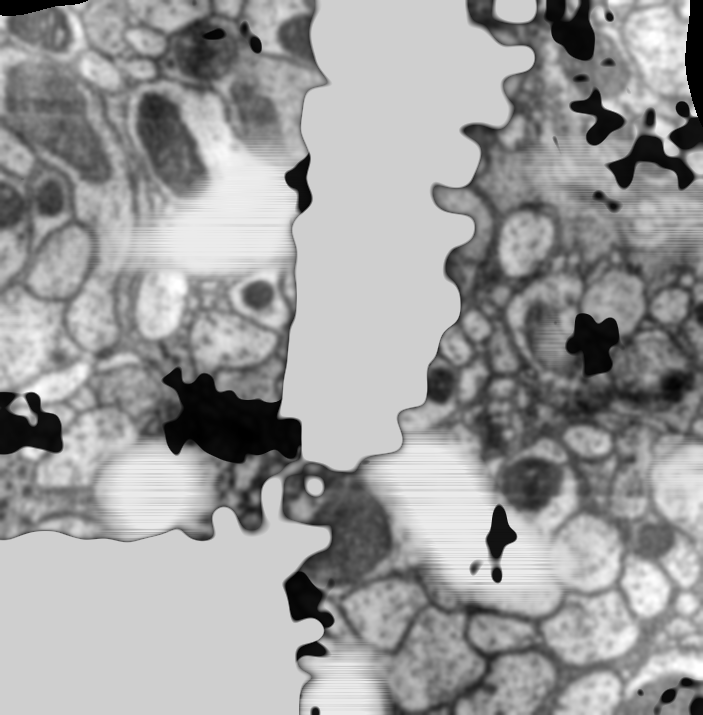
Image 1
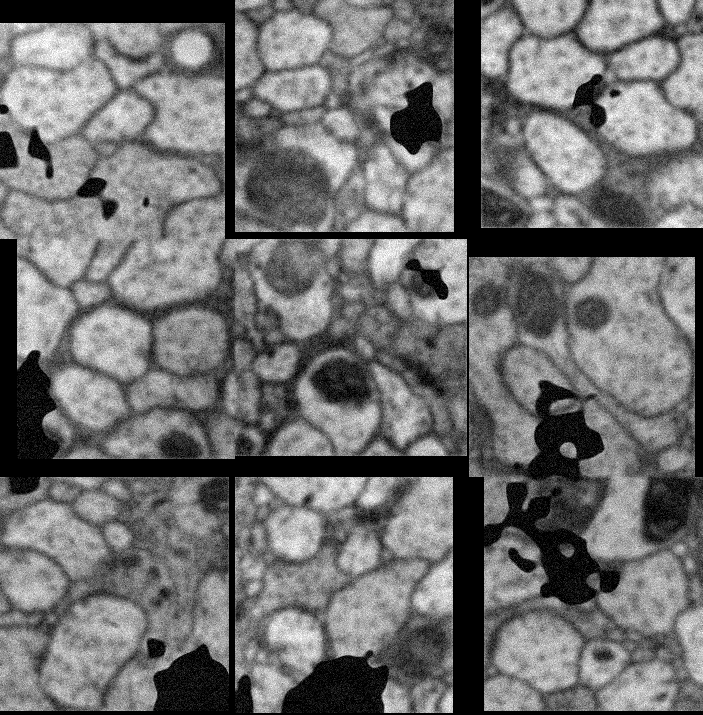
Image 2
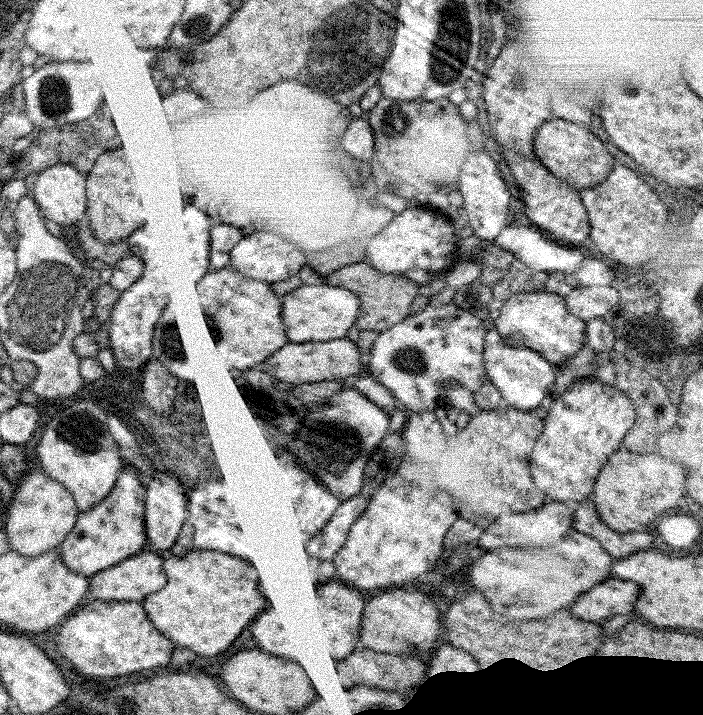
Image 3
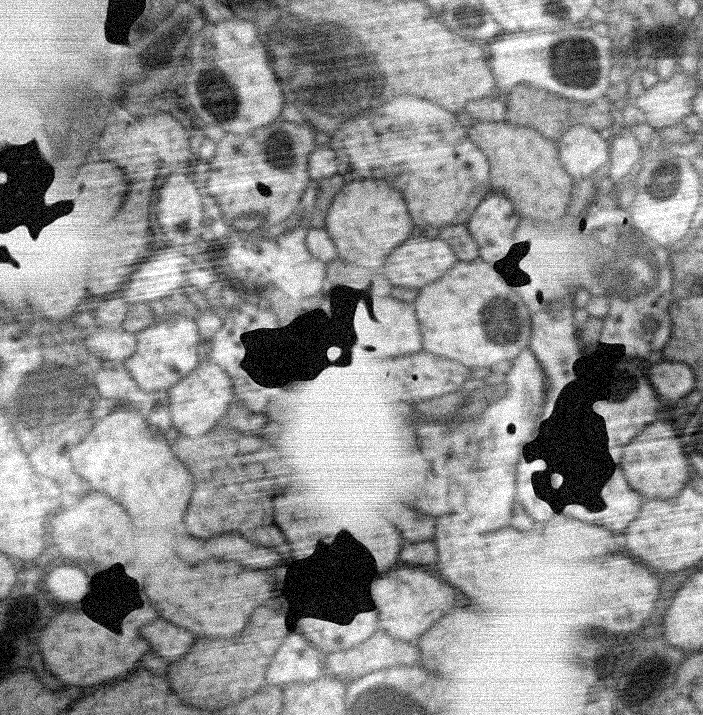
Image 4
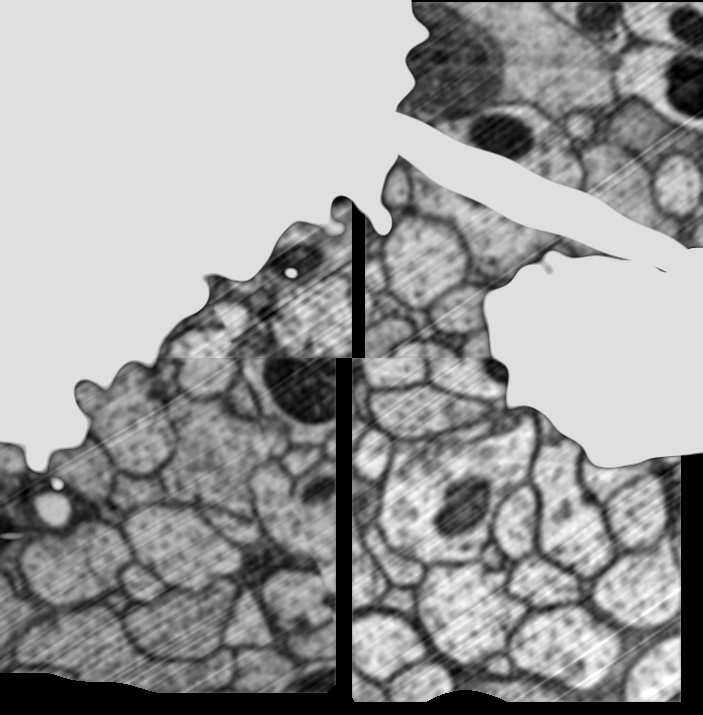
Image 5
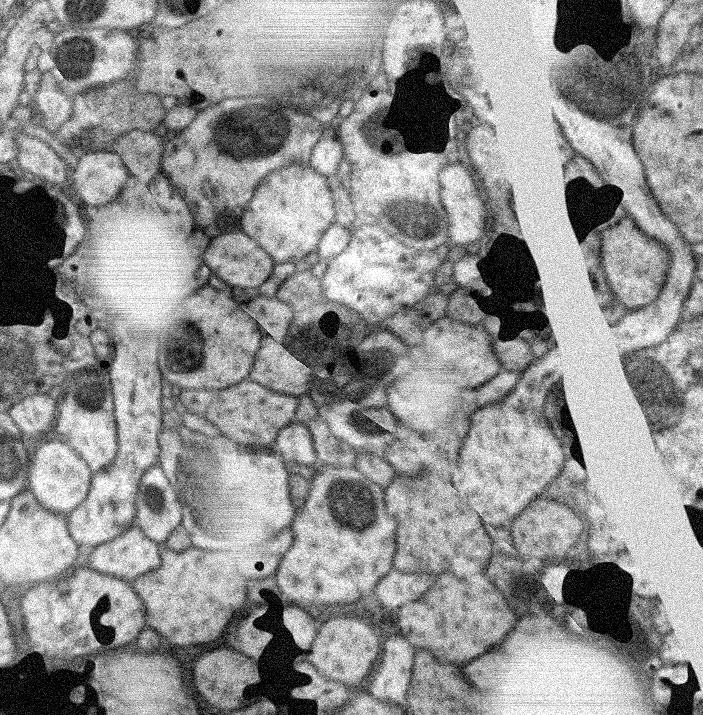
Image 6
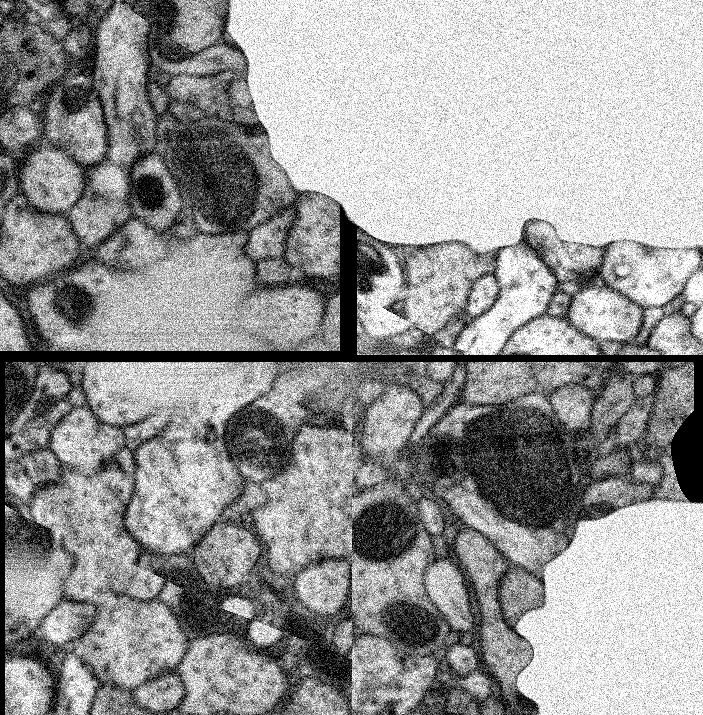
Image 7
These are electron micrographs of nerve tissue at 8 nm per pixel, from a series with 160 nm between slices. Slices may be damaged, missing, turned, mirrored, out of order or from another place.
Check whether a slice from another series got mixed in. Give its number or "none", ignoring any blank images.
none

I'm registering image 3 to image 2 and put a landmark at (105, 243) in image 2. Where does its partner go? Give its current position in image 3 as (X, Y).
(338, 524)

